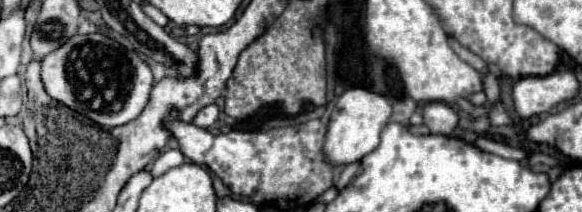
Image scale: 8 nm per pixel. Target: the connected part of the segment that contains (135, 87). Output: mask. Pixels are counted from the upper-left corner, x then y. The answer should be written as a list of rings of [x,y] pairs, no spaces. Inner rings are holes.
[[[75,34],[61,48],[41,60],[41,80],[45,92],[59,104],[85,114],[103,128],[113,128],[135,120],[153,88],[153,74],[137,52],[123,48],[115,40],[95,34]]]

